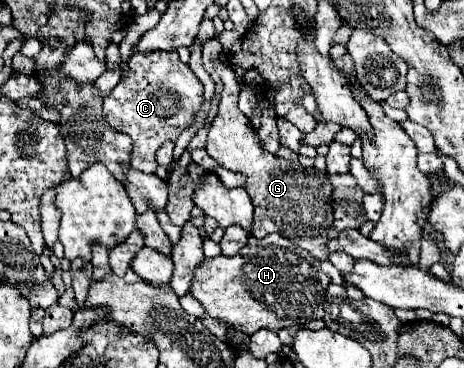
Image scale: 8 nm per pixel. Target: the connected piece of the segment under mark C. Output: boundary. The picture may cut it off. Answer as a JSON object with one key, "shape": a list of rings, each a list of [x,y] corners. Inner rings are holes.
{"shape":[[[175,50],[135,52],[129,58],[129,76],[123,78],[109,96],[105,96],[103,114],[111,128],[131,136],[131,166],[135,170],[153,174],[157,168],[155,152],[159,146],[163,142],[175,142],[179,134],[191,126],[203,100],[203,84],[191,72],[191,68],[179,60]]]}

